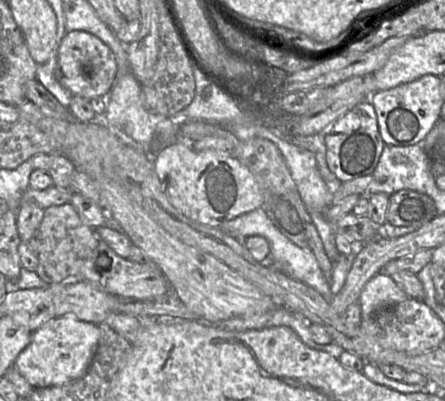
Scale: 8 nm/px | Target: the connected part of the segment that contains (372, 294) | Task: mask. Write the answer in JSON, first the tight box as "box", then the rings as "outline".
{"box":[357,271,407,318],"outline":[[[381,271],[367,281],[357,301],[361,307],[362,318],[365,318],[407,298],[407,294],[398,287],[392,276]]]}

